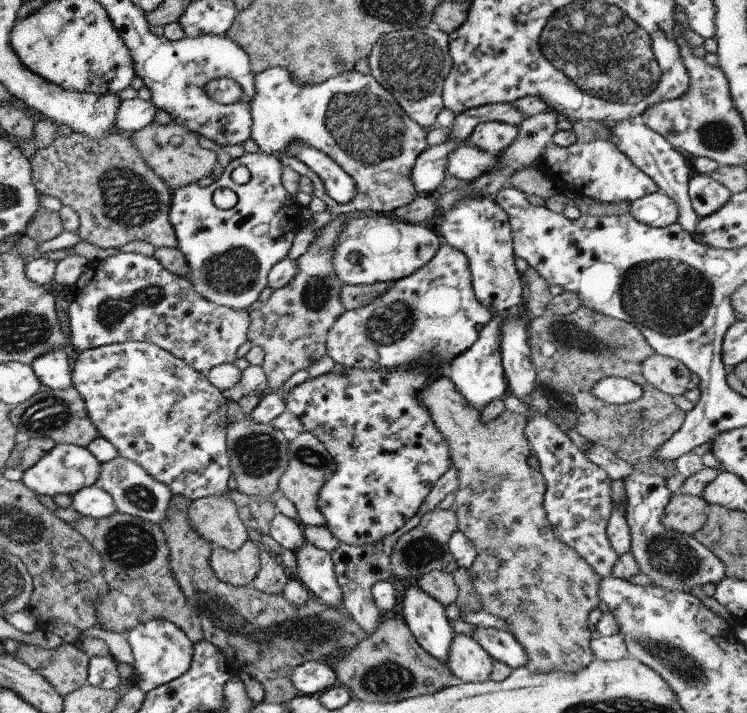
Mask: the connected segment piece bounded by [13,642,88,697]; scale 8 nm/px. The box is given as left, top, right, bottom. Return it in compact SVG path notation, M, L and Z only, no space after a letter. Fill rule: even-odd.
M21 642L13 656L19 662L27 664L29 670L34 670L41 678L45 678L60 697L86 684L88 657L73 643L43 649Z

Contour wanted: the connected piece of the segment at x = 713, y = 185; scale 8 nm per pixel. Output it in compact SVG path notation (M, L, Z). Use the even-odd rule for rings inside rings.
M699 173L689 178L688 196L695 214L703 218L719 210L721 205L729 200L731 192L708 174Z

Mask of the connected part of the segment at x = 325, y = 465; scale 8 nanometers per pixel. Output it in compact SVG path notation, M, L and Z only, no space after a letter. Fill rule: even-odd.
M305 430L297 433L287 446L287 466L277 482L278 495L287 498L296 510L296 521L304 526L323 526L325 521L317 508L317 494L323 482L335 472L335 463L325 447L313 434Z

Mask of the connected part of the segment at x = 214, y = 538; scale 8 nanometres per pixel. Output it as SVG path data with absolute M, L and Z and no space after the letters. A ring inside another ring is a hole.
M208 496L190 501L187 522L211 548L235 552L248 539L246 525L239 520L237 508L228 496Z

